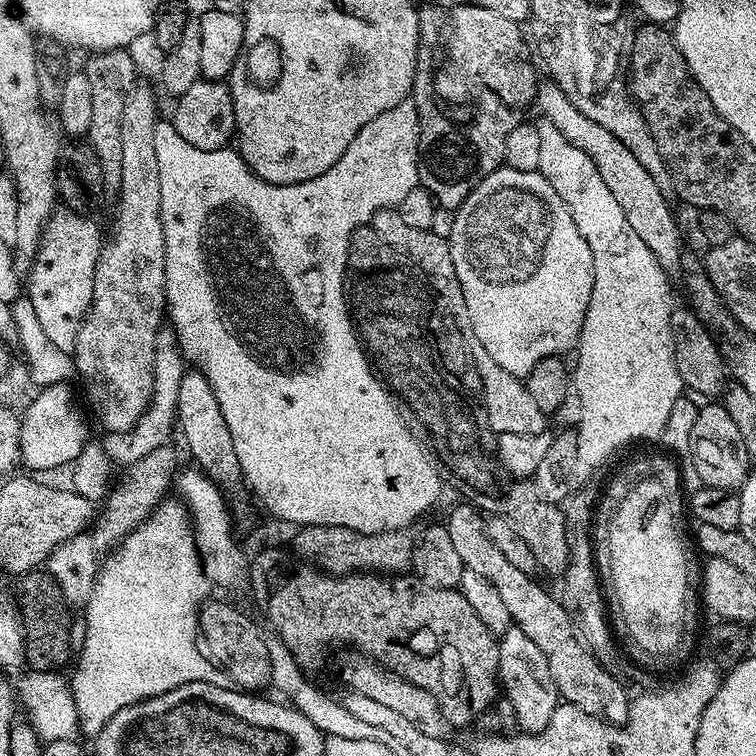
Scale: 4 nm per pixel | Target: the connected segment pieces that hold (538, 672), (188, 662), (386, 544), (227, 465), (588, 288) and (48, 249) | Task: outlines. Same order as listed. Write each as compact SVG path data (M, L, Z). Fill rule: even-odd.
M509 626L498 637L498 643L500 645L498 684L502 689L503 699L509 700L514 705L517 729L522 732L541 732L550 722L550 718L554 718L554 710L562 700L554 686L554 678L550 678L546 654L542 654L542 650L538 650L538 645L515 626Z
M165 499L153 510L148 519L141 522L132 534L121 541L115 551L110 551L106 559L100 566L100 572L97 574L96 584L93 586L92 594L86 606L90 610L89 615L89 641L87 649L78 655L76 664L76 680L71 681L72 693L76 696L76 705L80 715L80 727L83 735L89 738L95 738L104 728L118 710L122 710L131 704L142 702L146 698L154 698L162 694L165 688L177 688L184 684L184 676L208 676L208 662L205 660L205 651L203 647L198 646L198 617L200 614L201 601L209 599L209 592L204 591L204 585L209 585L209 579L204 574L203 567L198 566L200 552L196 549L196 534L192 528L191 515L183 503L177 499Z
M309 524L301 527L296 536L296 552L305 556L309 565L329 574L347 574L367 570L377 574L404 574L412 566L414 536L408 530L362 534L342 526Z
M199 370L184 373L178 393L176 423L179 431L184 431L184 444L196 459L195 467L199 471L221 486L241 483L240 463L238 453L234 451L234 438L230 438L230 426L226 426L226 418L222 418L222 406L218 406L210 382L206 382Z
M507 166L494 169L461 202L460 207L455 209L452 230L447 233L446 239L452 245L456 277L460 283L459 299L464 300L464 312L468 315L468 324L472 327L473 334L476 335L475 343L486 346L490 358L494 358L494 362L498 362L502 370L510 370L510 374L524 378L530 370L534 370L534 366L538 366L542 358L563 357L564 352L571 353L575 349L576 343L580 341L580 331L582 322L586 318L586 310L590 306L590 294L594 290L594 256L590 254L590 246L586 246L586 238L582 238L582 234L578 232L578 226L574 226L574 218L566 202L558 198L558 190L554 190L554 186L550 186L550 182L546 182L546 178L540 175L539 171L514 170Z
M62 204L52 212L40 248L26 276L26 295L34 305L41 327L59 349L75 349L76 330L92 304L94 272L100 260L104 233L89 215Z

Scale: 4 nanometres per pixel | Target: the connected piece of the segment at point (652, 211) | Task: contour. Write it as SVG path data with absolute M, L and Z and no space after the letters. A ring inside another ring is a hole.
M542 82L537 85L535 105L542 112L541 116L547 123L558 128L574 146L589 154L591 161L598 166L598 174L602 174L602 182L614 194L618 206L622 206L622 214L626 214L626 222L634 229L634 234L650 246L650 252L663 266L664 271L672 274L680 264L680 255L684 252L684 240L680 237L680 224L664 197L665 189L642 166L642 162L627 150L616 135L610 133L609 128L593 120L587 113L580 114L581 110L574 102L566 98L559 86L551 82Z

